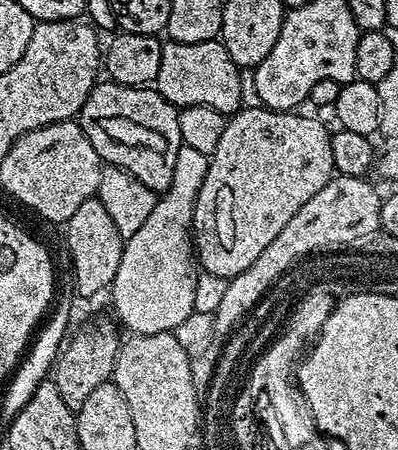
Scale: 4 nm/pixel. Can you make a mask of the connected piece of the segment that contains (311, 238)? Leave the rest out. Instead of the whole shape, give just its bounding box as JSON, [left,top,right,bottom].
[213,177,381,338]

